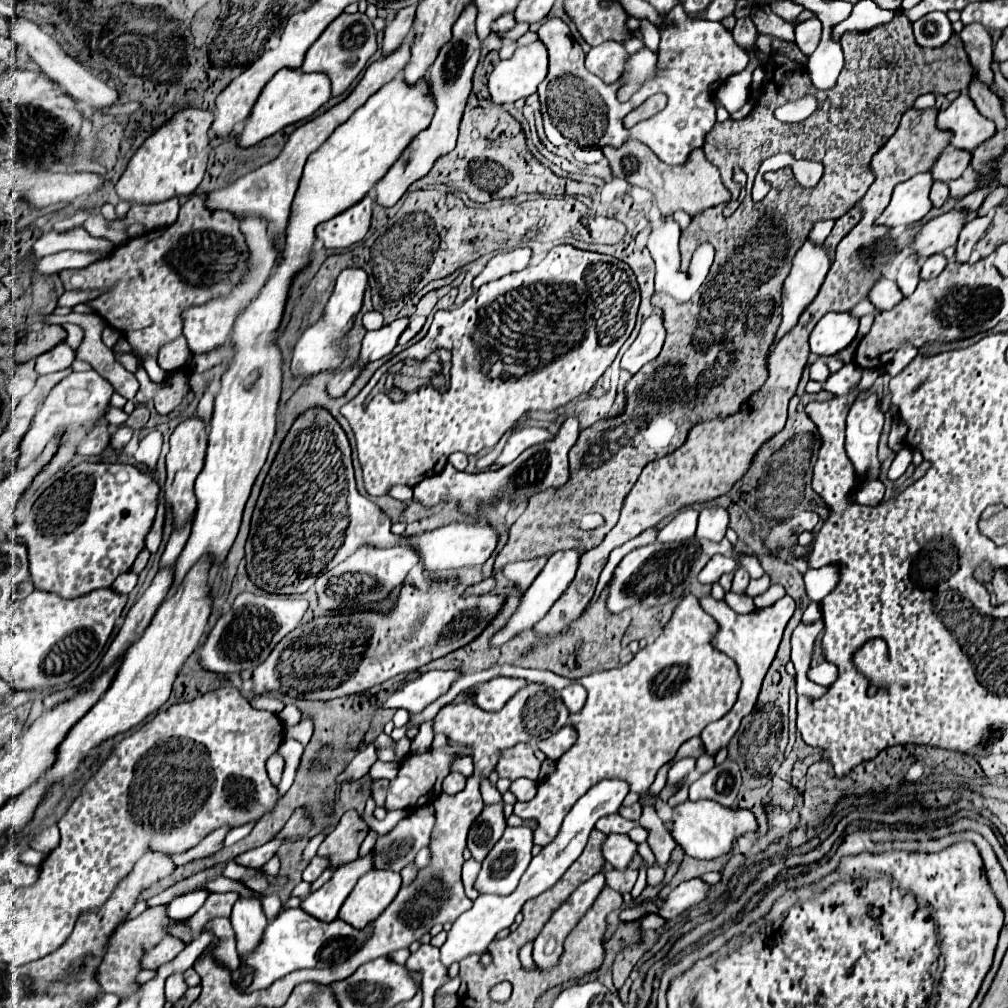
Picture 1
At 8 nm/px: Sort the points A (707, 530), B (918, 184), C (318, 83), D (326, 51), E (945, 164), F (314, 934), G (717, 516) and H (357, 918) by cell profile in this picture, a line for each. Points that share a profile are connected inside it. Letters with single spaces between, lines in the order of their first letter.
A G
B
C
D
E
F
H

